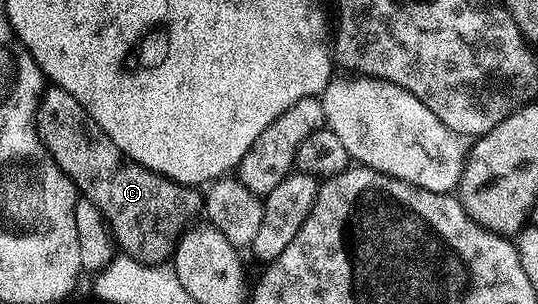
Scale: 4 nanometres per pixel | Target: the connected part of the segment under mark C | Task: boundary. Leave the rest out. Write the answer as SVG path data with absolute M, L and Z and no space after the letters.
M50 84L43 89L34 124L38 127L38 137L43 146L58 167L74 182L79 195L92 200L92 204L100 208L104 220L110 225L110 233L114 235L117 249L153 266L165 263L174 253L178 235L199 217L204 206L203 195L195 187L182 186L171 178L165 178L162 174L136 164L127 154L120 152L120 148L116 148L116 144L112 144L112 140L102 131L100 124L96 124L89 112L72 95L64 92L64 88Z

